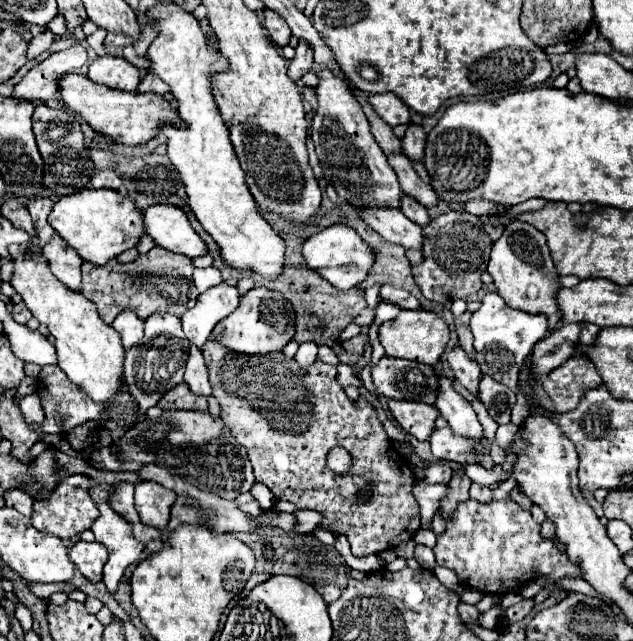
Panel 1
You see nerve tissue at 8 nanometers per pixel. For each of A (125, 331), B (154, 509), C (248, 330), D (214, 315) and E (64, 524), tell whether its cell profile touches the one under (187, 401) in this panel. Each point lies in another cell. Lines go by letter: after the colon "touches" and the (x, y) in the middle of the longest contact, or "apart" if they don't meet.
A: apart
B: apart
C: apart
D: apart
E: apart

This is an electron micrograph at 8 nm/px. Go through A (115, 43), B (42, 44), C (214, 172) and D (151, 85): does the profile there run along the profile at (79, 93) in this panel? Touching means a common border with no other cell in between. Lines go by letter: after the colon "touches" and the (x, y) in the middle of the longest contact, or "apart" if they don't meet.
A: apart
B: apart
C: touches (175, 126)
D: touches (149, 91)

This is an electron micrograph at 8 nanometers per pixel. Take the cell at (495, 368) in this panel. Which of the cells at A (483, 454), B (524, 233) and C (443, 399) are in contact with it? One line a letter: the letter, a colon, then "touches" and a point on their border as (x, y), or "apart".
A: apart
B: touches (521, 310)
C: apart

